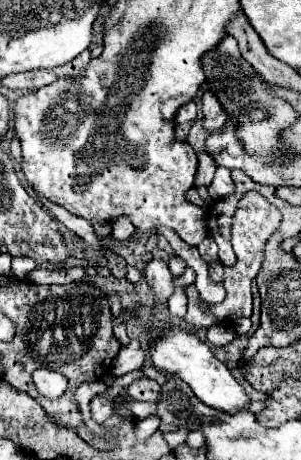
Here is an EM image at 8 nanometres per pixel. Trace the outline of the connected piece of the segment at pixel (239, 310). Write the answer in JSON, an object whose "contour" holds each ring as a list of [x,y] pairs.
{"contour":[[[249,191],[239,201],[239,209],[235,211],[233,229],[231,229],[231,241],[233,241],[233,251],[237,255],[237,263],[231,267],[225,265],[225,275],[223,275],[227,299],[219,305],[207,305],[207,303],[203,303],[203,299],[199,299],[197,287],[189,285],[185,289],[187,299],[189,299],[189,311],[185,315],[185,321],[189,325],[193,325],[195,329],[209,329],[211,325],[233,325],[235,319],[239,319],[239,317],[251,317],[251,281],[255,279],[255,275],[261,269],[263,247],[265,247],[267,239],[277,231],[279,223],[281,223],[281,213],[269,201],[265,201],[259,193]]]}

